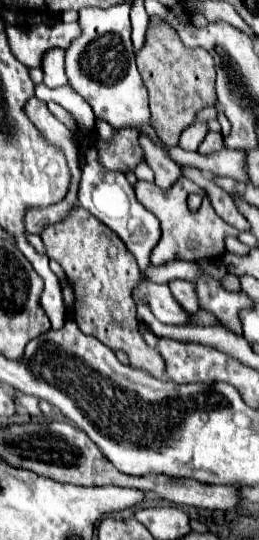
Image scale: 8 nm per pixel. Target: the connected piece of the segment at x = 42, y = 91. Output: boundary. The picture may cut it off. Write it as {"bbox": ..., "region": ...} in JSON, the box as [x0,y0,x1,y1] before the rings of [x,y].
{"bbox":[36,83,96,131],"region":[[[40,83],[36,87],[36,97],[40,101],[54,101],[54,103],[62,105],[66,111],[70,111],[78,119],[78,125],[82,127],[82,131],[92,131],[94,129],[96,117],[94,117],[92,107],[70,85],[50,89],[44,83]]]}

